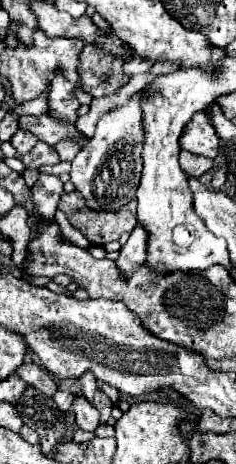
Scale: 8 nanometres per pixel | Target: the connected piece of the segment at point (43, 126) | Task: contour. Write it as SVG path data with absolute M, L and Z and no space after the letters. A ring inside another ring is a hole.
M47 114L43 116L21 116L19 118L19 128L25 132L33 132L41 142L45 144L57 144L59 140L67 138L67 140L79 140L79 142L87 142L79 136L79 132L75 130L75 126L67 124L67 122L57 122L53 118L49 118Z

